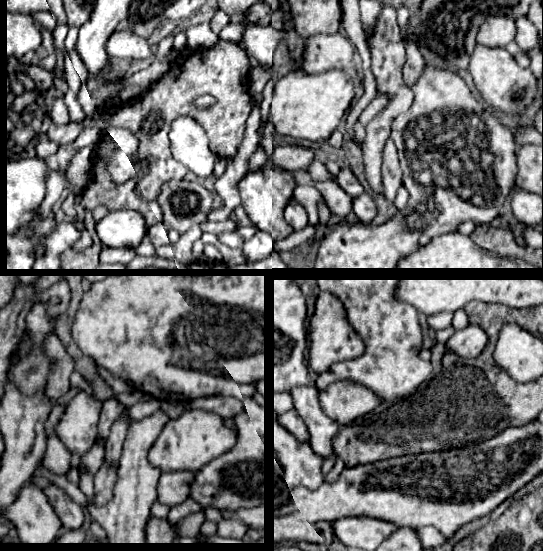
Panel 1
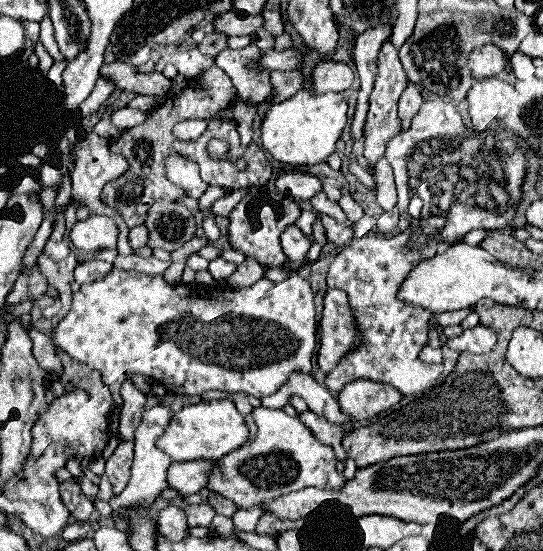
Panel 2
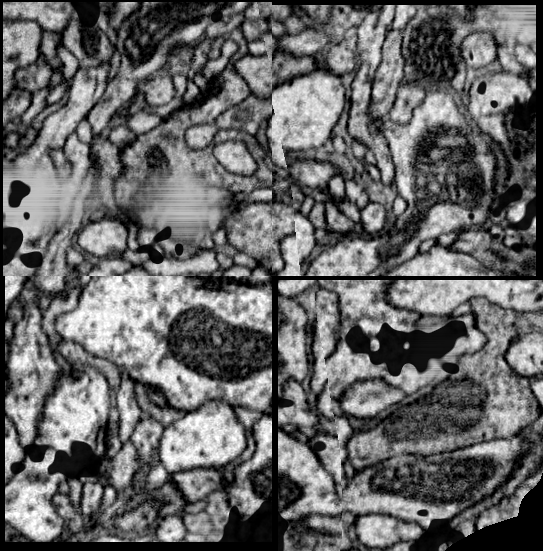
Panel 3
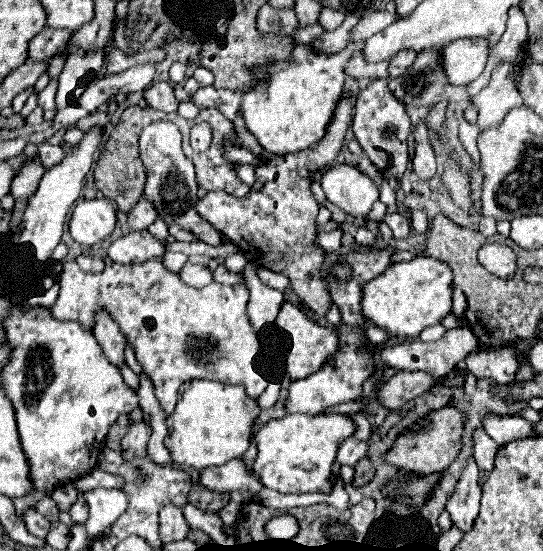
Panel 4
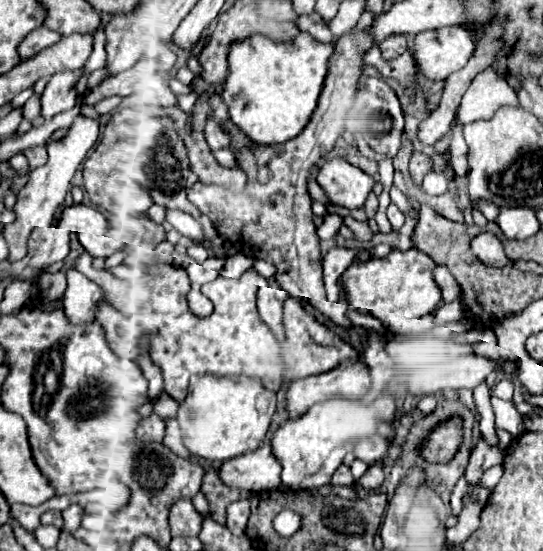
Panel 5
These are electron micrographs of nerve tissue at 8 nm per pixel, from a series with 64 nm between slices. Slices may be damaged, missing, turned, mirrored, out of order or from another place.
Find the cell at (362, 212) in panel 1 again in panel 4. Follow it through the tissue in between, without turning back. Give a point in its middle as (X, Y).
(400, 225)

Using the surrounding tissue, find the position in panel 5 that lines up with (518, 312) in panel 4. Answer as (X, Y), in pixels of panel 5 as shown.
(509, 302)

